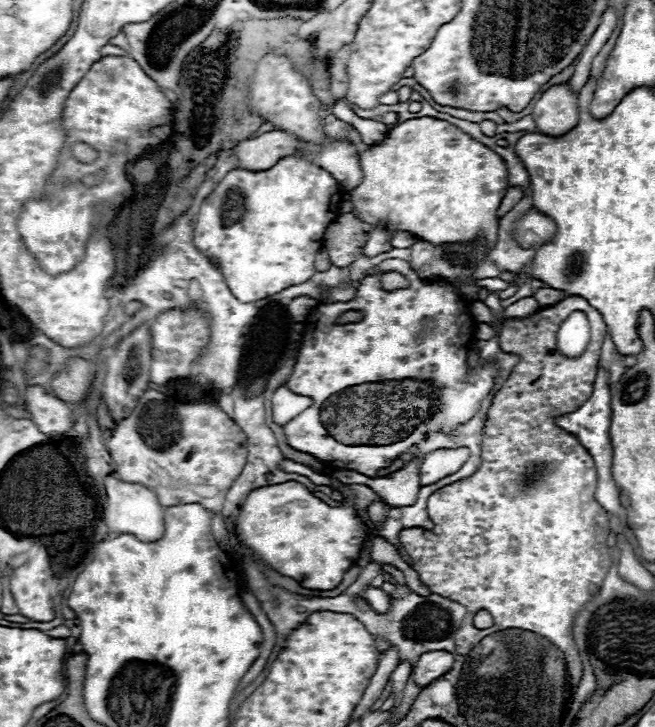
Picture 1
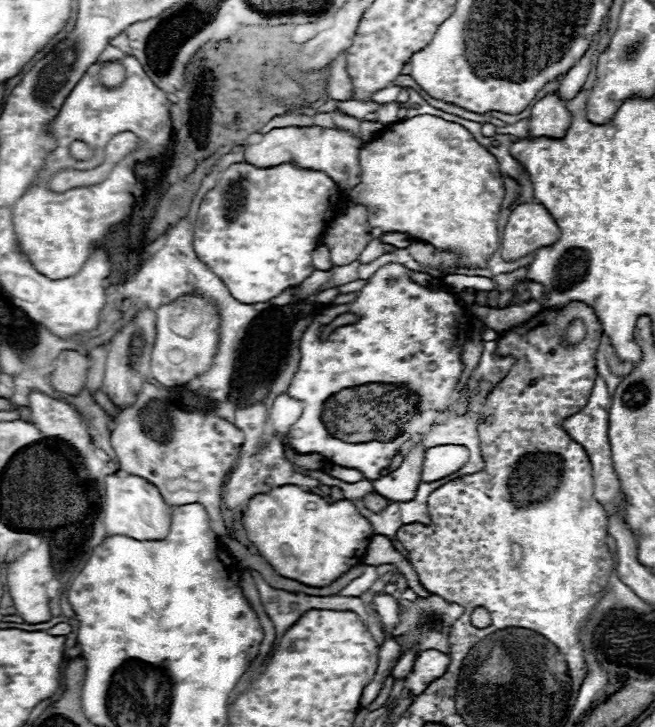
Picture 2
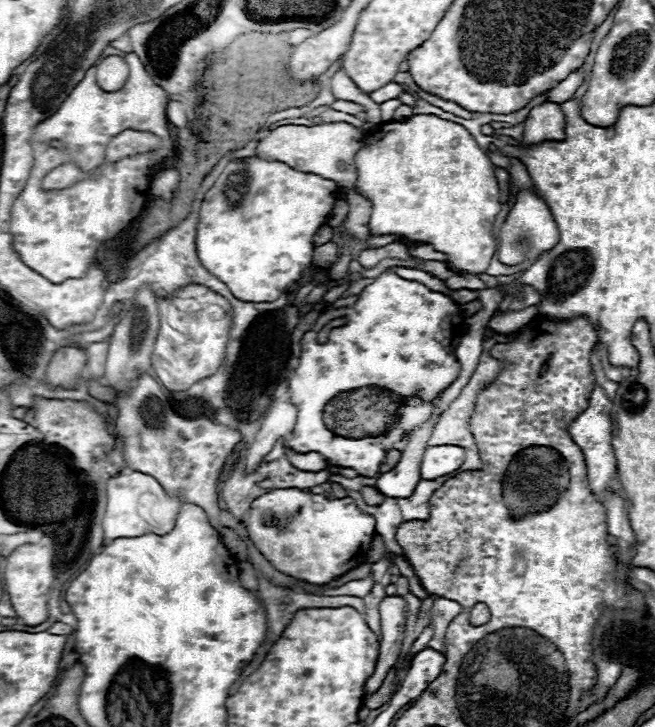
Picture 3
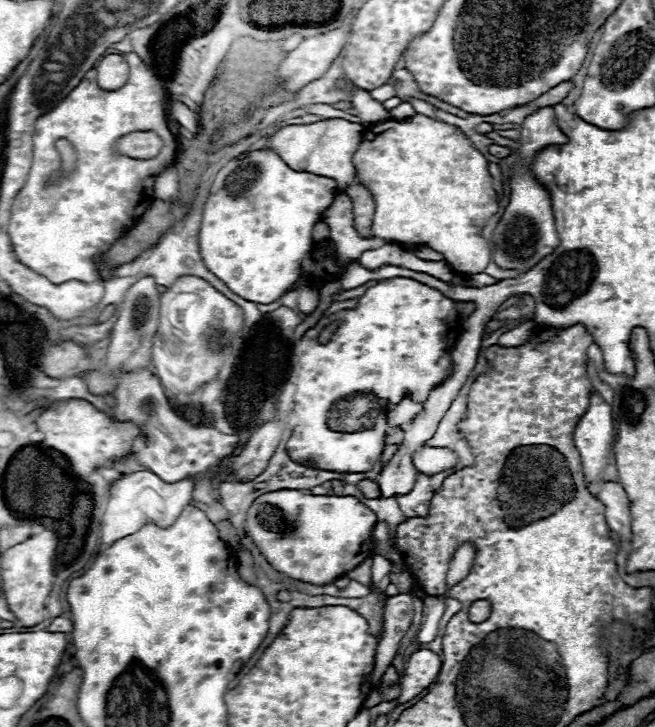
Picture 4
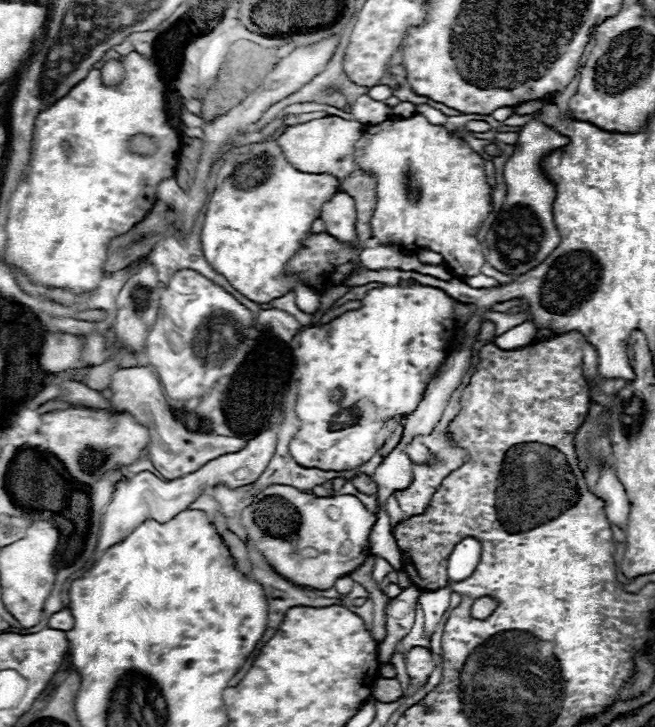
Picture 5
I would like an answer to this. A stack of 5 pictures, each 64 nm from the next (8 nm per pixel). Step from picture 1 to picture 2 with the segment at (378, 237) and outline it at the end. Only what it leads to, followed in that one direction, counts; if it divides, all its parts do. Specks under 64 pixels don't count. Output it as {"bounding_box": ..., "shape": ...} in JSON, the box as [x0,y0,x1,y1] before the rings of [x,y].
{"bounding_box":[358,238,396,264],"shape":[[[374,238],[374,240],[372,240],[372,242],[362,250],[362,254],[358,256],[358,262],[368,264],[368,262],[376,260],[378,256],[382,256],[382,254],[386,254],[386,252],[394,252],[394,250],[396,250],[396,246],[384,244],[384,242],[380,242],[378,238]]]}

